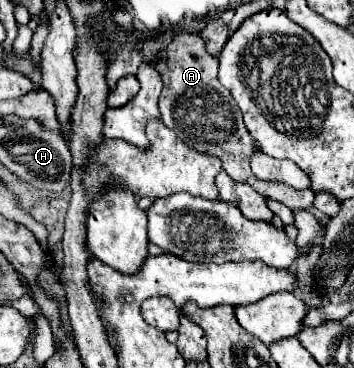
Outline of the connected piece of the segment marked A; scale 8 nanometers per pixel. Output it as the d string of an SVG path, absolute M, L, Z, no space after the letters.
M198 34L190 38L174 38L156 58L156 68L162 76L164 88L160 94L162 122L172 128L190 148L196 152L212 154L222 160L224 172L240 182L252 186L258 194L278 200L288 208L310 210L316 194L308 190L296 190L284 182L258 180L250 170L250 156L254 152L254 138L244 126L242 112L236 108L230 92L218 82L218 60L206 52L204 40Z

